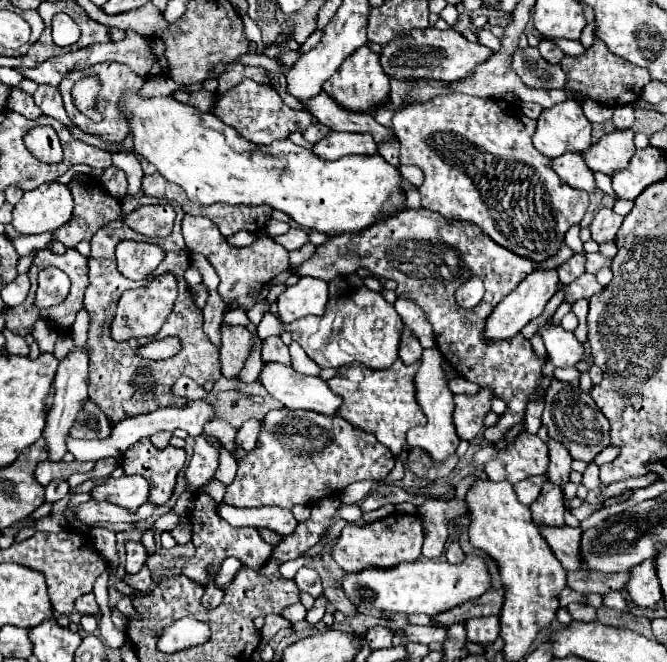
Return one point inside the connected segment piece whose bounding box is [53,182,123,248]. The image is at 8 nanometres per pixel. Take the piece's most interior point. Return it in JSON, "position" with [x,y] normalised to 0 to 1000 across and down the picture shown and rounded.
{"position":[141,314]}

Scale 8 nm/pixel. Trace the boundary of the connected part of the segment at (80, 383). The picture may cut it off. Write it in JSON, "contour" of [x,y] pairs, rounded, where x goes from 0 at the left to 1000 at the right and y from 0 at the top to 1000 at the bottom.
{"contour":[[[112,523],[91,547],[82,565],[82,601],[79,610],[70,622],[70,634],[67,634],[67,650],[64,650],[64,662],[67,662],[67,680],[73,686],[76,698],[88,698],[94,695],[97,683],[100,683],[100,662],[103,662],[103,650],[121,619],[121,613],[127,613],[127,607],[133,604],[133,535],[127,526]]]}

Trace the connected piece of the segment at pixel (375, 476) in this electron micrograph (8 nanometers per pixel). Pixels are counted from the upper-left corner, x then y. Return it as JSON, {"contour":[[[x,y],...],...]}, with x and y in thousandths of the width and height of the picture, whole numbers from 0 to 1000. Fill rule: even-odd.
{"contour":[[[418,616],[397,625],[382,680],[358,695],[352,725],[340,734],[334,758],[346,764],[475,761],[517,740],[529,728],[571,728],[592,704],[591,687],[559,656],[529,647],[511,628],[490,631],[475,622]],[[442,677],[442,683],[439,683]]]}

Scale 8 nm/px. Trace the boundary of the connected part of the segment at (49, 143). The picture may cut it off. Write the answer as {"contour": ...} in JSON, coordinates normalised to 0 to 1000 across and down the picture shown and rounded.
{"contour":[[[55,190],[49,196],[43,196],[37,205],[37,221],[40,227],[61,245],[91,245],[94,230],[91,230],[91,218],[88,218],[88,205],[76,190]]]}

